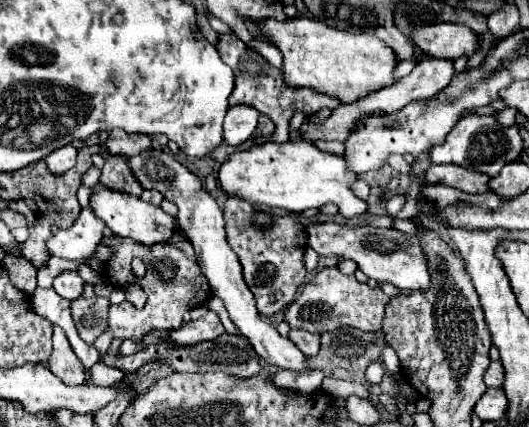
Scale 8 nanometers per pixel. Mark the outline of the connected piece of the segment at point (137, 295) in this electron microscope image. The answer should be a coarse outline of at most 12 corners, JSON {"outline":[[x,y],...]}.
{"outline":[[139,286],[123,288],[127,300],[143,308],[147,296]]}

